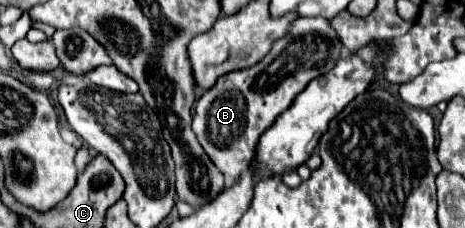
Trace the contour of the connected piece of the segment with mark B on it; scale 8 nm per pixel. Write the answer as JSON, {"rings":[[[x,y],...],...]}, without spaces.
{"rings":[[[297,18],[289,32],[273,42],[261,62],[219,76],[215,86],[203,92],[195,104],[193,132],[227,180],[235,180],[239,172],[249,168],[259,134],[275,122],[277,114],[291,106],[293,98],[313,78],[329,72],[337,64],[341,50],[339,34],[327,18]]]}

